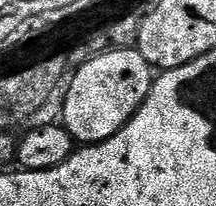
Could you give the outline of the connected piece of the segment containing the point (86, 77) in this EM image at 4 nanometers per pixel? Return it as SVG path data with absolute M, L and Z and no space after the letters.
M110 49L96 55L91 61L87 61L87 65L72 72L64 88L64 127L69 130L73 140L81 145L107 141L128 125L130 117L145 104L145 98L153 88L154 78L154 68L135 49Z

